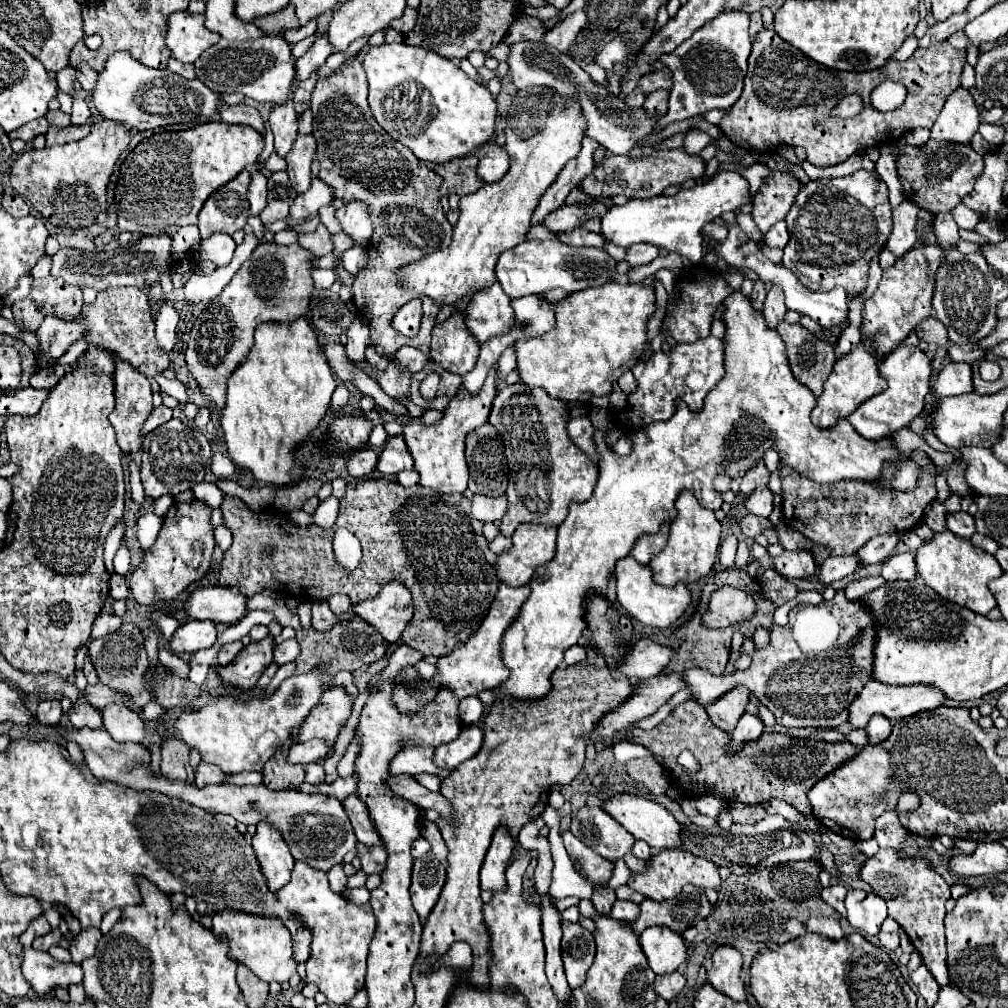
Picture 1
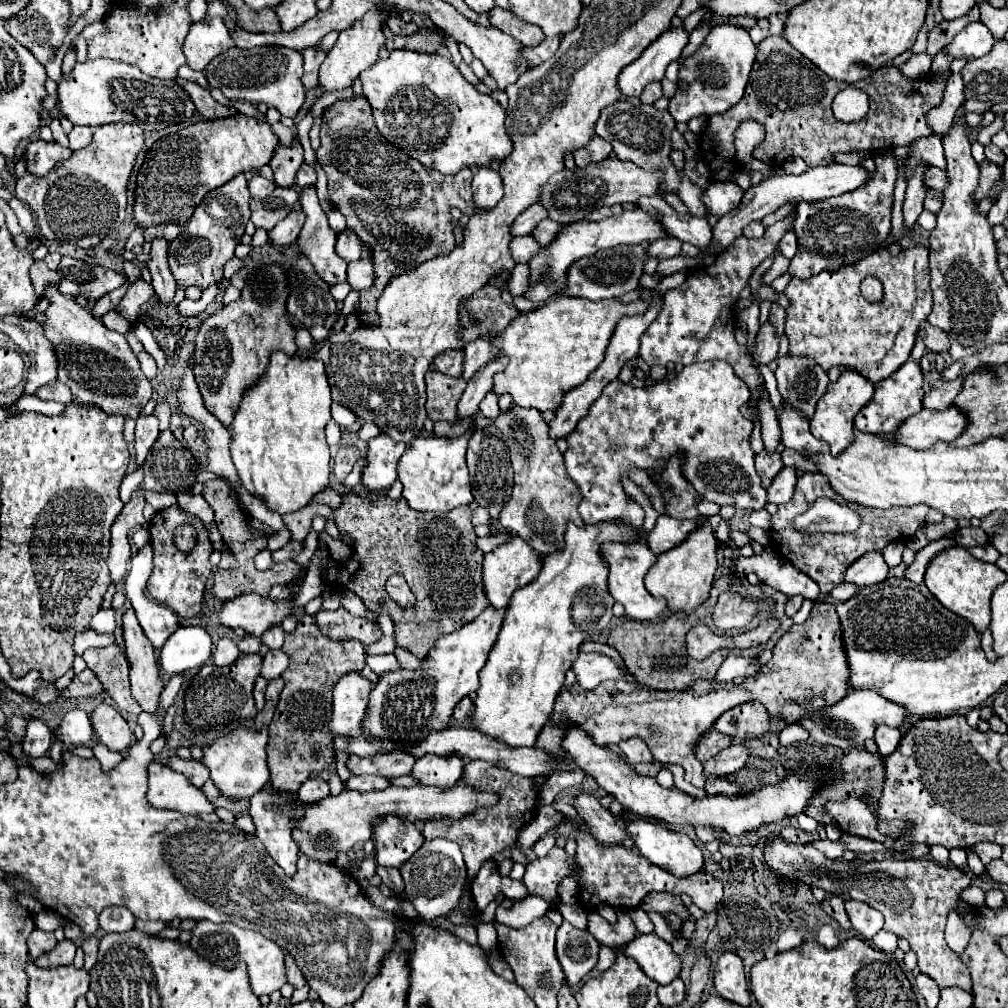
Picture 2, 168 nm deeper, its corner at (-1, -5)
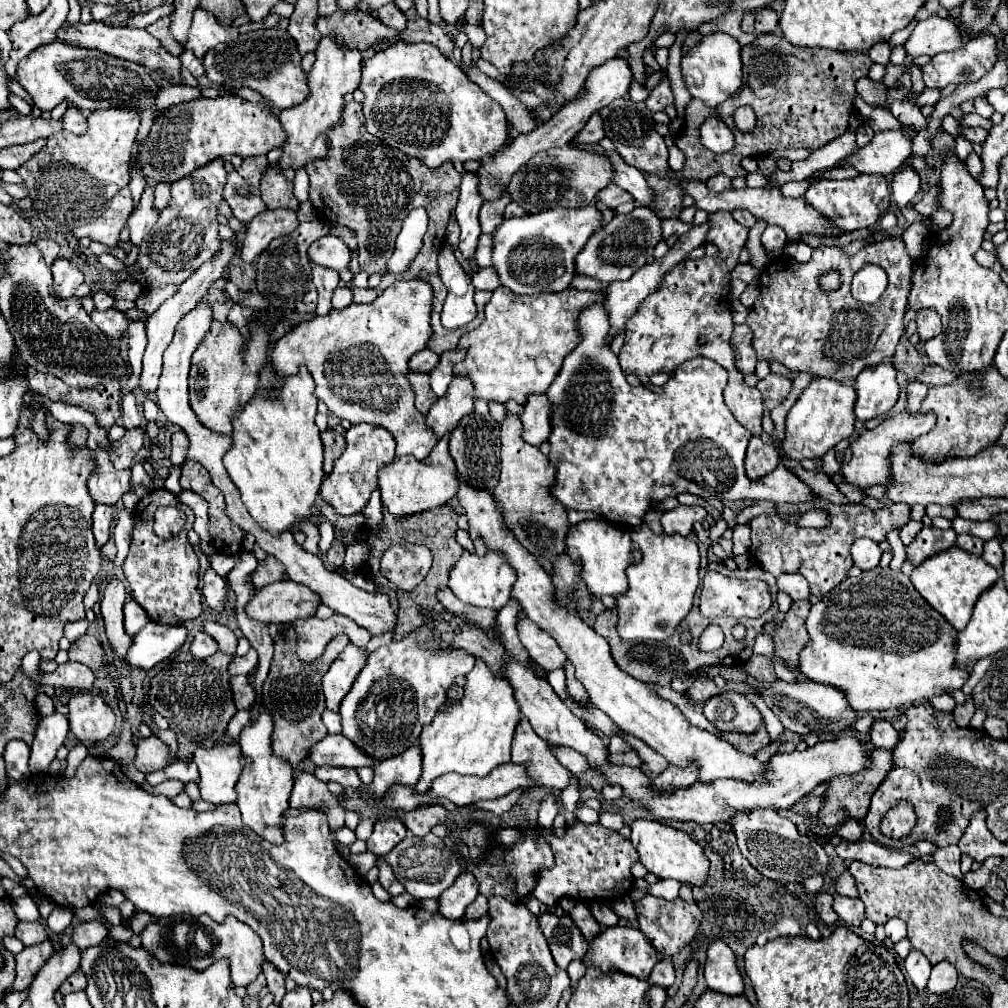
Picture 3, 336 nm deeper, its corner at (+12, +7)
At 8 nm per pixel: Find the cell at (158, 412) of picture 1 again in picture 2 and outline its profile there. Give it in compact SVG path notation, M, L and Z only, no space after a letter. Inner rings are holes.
M142 414L136 420L136 462L142 464L144 458L148 456L154 440L158 438L160 430L158 430L158 418L154 414Z

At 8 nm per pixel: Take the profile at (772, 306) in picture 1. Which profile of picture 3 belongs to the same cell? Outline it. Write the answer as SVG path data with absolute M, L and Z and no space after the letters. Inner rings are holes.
M737 324L733 328L733 336L731 336L733 352L735 352L735 360L737 360L737 370L743 372L743 376L751 374L757 364L757 356L751 346L751 338L753 338L753 332L749 330L747 324Z

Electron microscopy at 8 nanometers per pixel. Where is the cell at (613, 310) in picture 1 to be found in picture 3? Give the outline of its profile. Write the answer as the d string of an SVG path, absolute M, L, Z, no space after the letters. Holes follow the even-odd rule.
M501 286L493 292L489 304L485 306L485 320L473 332L461 336L457 348L465 348L467 356L461 364L455 364L453 374L467 376L473 382L475 398L485 402L507 402L515 400L523 404L529 394L543 394L545 388L551 386L557 372L561 370L563 358L579 344L581 336L577 336L577 314L587 304L599 302L601 292L579 292L575 288L567 288L557 294L539 294L539 296L517 296L509 288Z

